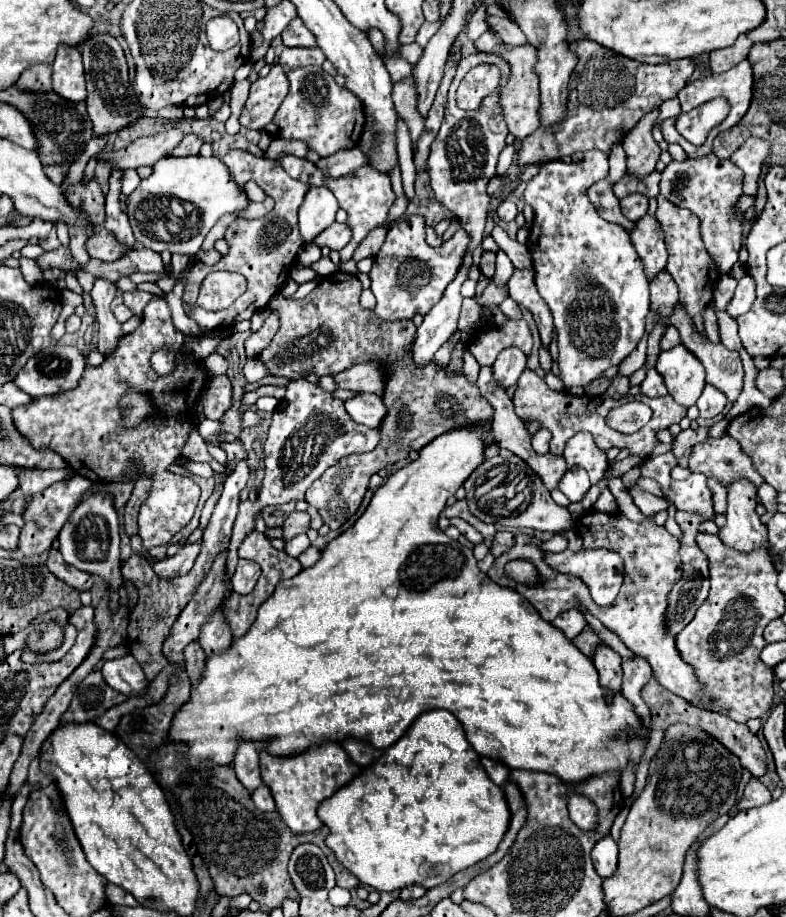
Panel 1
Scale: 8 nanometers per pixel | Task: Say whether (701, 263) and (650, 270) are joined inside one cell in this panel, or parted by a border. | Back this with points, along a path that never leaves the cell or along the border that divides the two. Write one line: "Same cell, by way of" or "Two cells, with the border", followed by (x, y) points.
Two cells, with the border (655, 215), (658, 224), (661, 226), (661, 231), (663, 232), (663, 239), (665, 240), (665, 245), (667, 246), (668, 261), (665, 270)

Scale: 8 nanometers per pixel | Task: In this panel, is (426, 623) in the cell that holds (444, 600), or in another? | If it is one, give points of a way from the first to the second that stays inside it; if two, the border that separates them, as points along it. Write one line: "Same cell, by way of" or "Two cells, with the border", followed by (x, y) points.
Same cell, by way of (434, 610)

